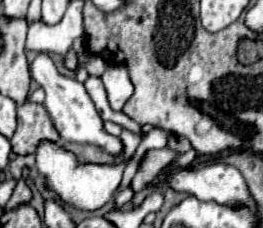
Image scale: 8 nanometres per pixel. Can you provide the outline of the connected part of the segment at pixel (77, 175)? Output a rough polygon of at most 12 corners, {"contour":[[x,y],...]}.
{"contour":[[44,141],[36,165],[62,201],[86,211],[114,197],[124,165],[78,165]]}

